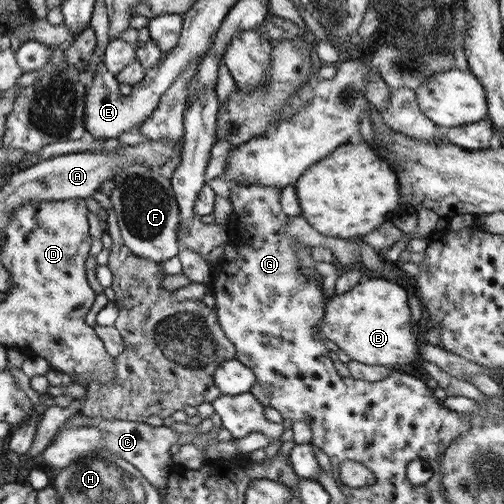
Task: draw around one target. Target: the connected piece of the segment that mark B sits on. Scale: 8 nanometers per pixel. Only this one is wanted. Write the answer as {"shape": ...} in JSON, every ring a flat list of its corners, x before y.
{"shape":[[375,275,373,278,364,277,343,294,333,294,326,301,324,315,320,320,318,330,323,338,334,342,339,350,354,360,366,365,397,368,399,364,418,363,420,360,417,346,418,333,416,327,409,323,409,306,406,301,407,288,397,282,392,282]]}

